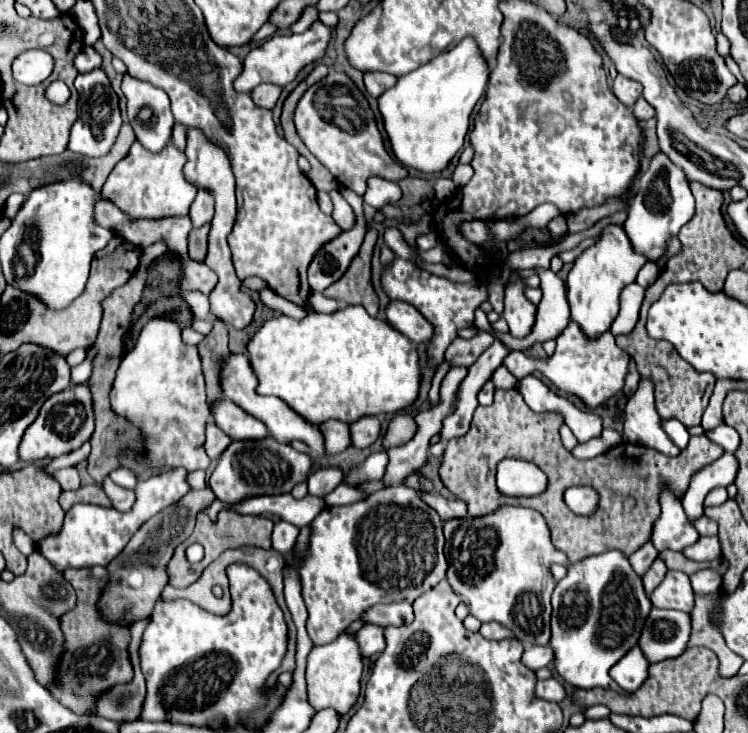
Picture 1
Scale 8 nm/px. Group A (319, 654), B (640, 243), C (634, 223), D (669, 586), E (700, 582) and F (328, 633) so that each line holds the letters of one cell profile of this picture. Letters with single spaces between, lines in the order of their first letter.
A
B C
D
E
F

